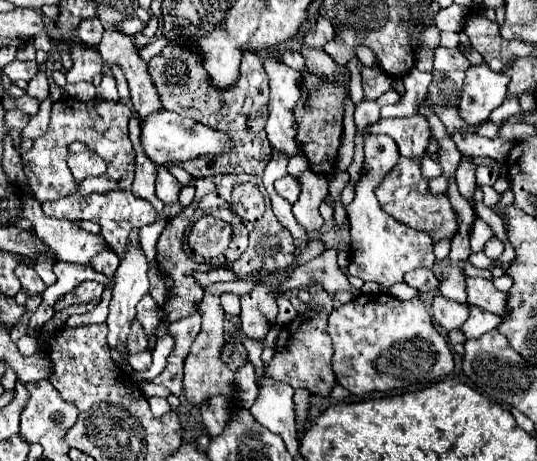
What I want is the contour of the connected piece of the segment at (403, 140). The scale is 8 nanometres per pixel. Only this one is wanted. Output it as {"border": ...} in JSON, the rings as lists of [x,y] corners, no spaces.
{"border":[[[394,117],[394,119],[380,119],[368,127],[372,135],[390,135],[400,149],[402,157],[408,159],[422,159],[428,143],[430,143],[430,129],[424,117]]]}

